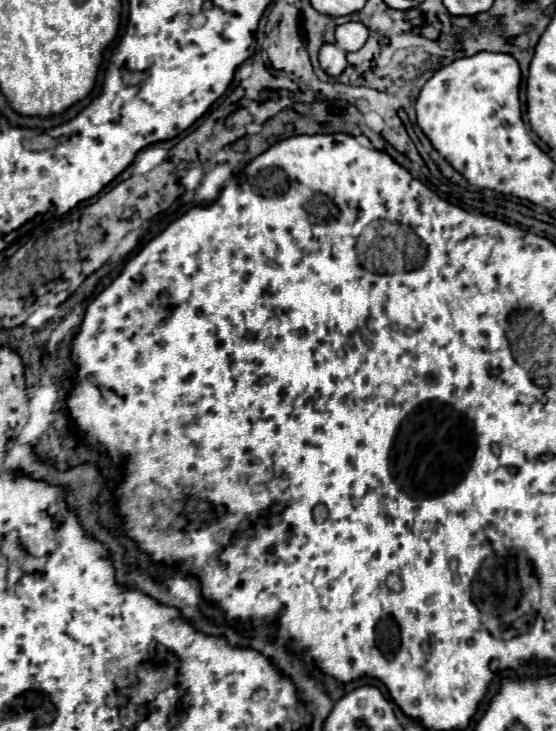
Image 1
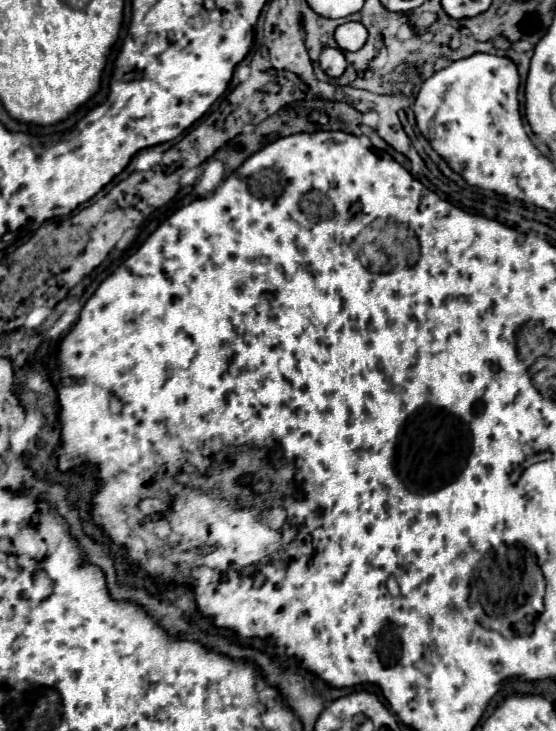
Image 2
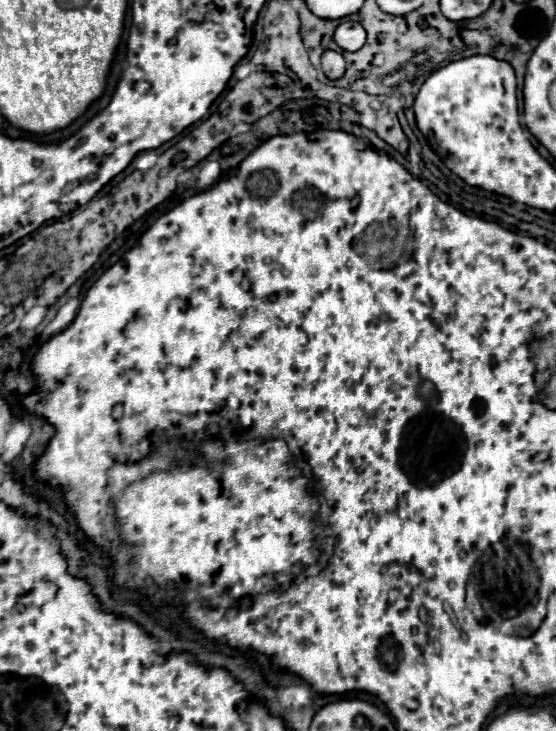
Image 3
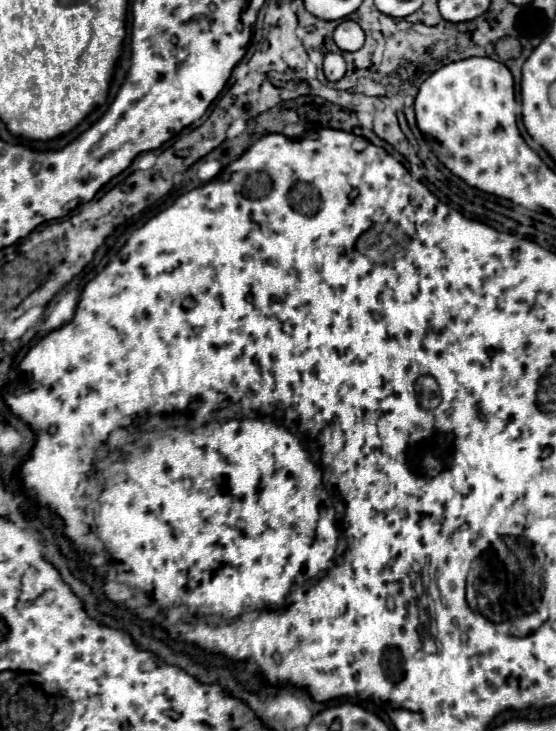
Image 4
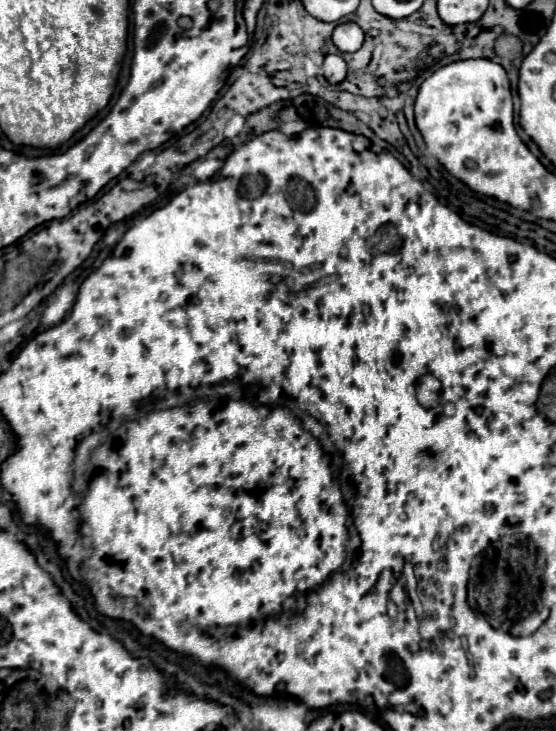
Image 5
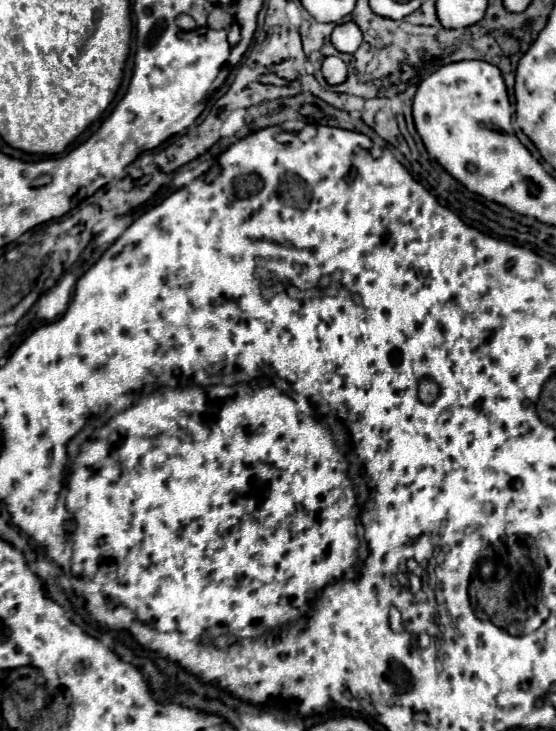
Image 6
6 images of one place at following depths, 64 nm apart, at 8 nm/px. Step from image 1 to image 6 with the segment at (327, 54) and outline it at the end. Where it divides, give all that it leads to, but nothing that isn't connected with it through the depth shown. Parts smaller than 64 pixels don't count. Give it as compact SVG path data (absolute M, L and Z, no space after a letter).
M328 56L324 60L324 64L322 64L322 74L324 74L326 82L334 86L334 84L342 84L346 80L348 72L346 72L346 64L340 58Z

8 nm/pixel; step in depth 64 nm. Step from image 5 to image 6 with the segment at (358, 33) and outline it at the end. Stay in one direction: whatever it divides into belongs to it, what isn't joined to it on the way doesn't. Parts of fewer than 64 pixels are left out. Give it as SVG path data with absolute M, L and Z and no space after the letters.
M354 22L338 24L332 32L332 46L338 52L356 52L362 44L362 32Z

